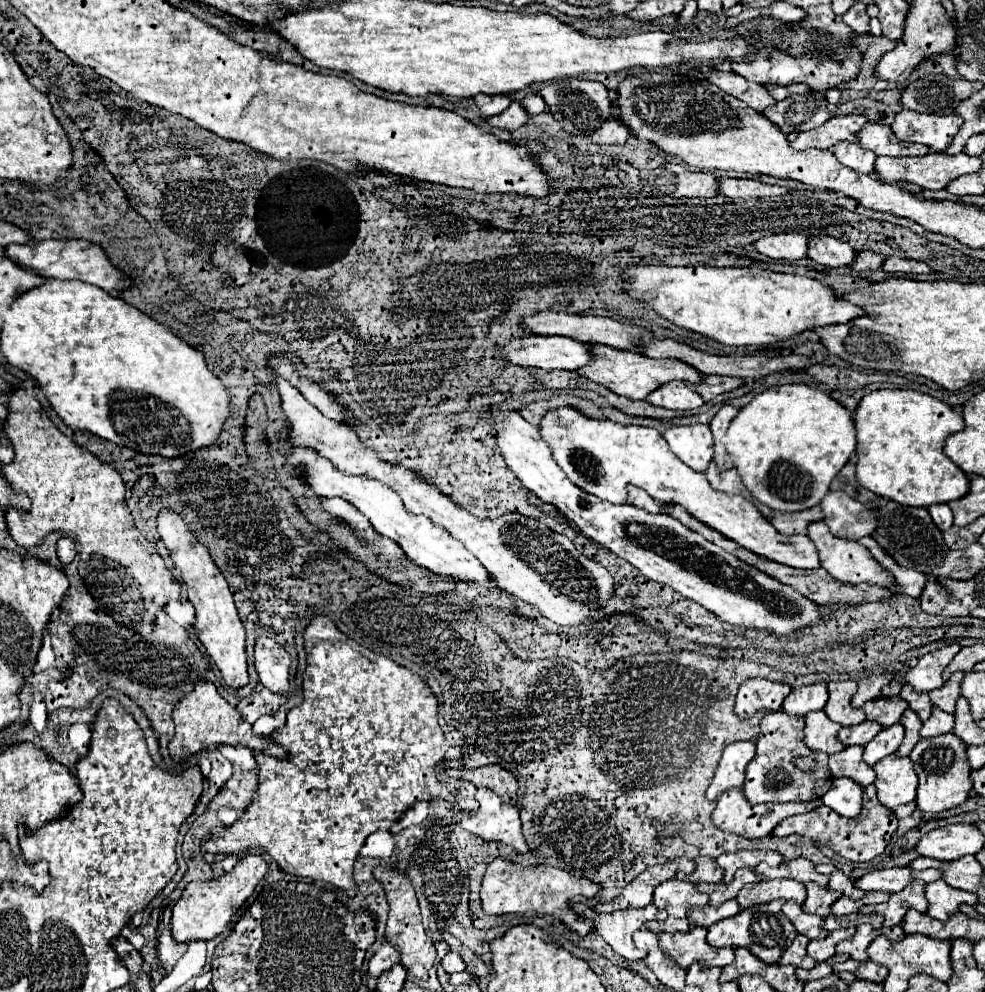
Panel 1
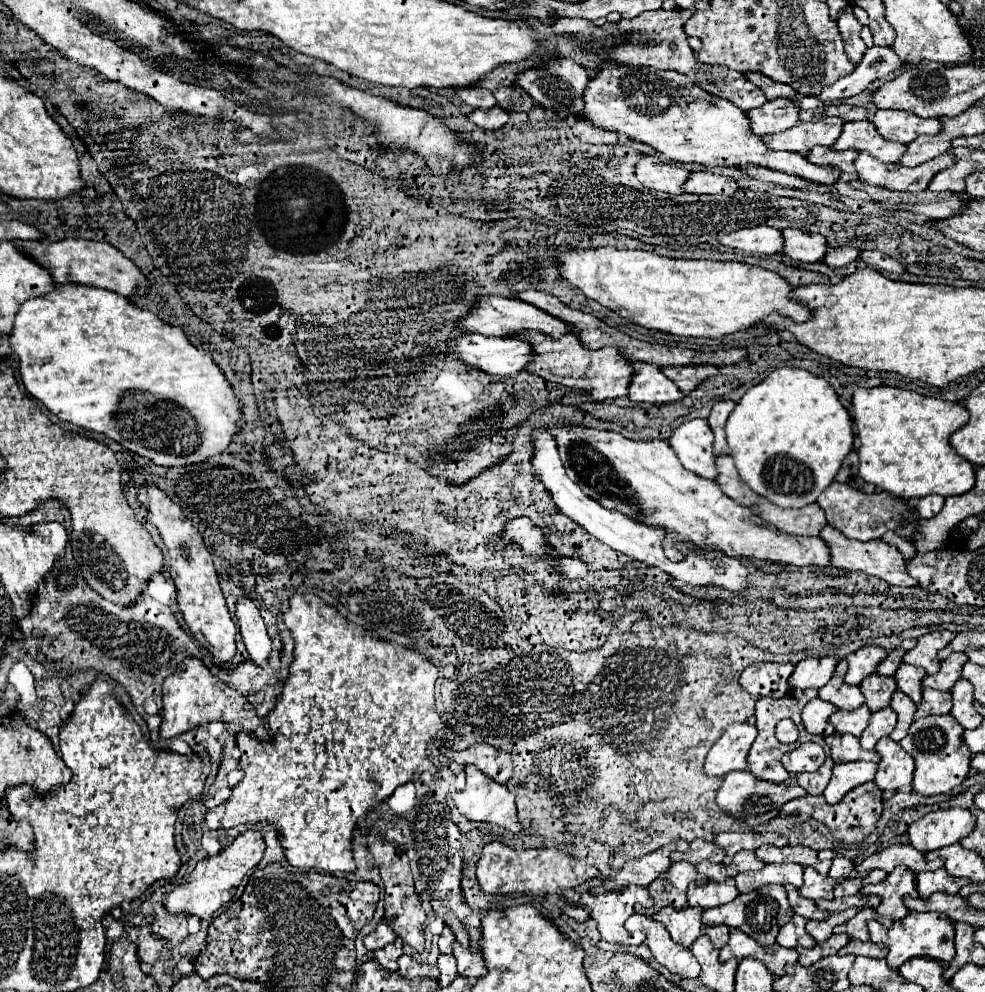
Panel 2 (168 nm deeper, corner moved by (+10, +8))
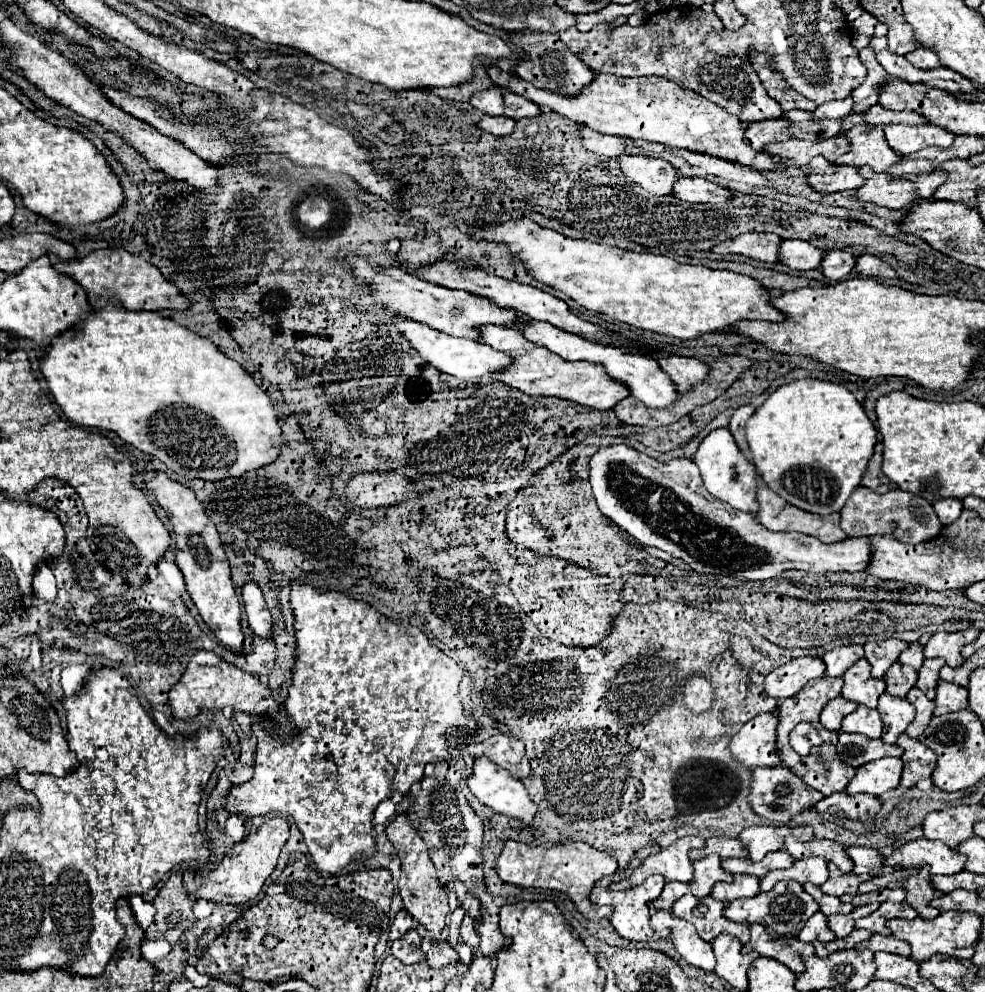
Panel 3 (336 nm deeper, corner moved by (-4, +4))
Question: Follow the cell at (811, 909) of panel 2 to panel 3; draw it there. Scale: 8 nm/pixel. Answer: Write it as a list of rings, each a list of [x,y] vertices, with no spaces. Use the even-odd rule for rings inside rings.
[[[804,884],[804,890],[814,898],[814,902],[820,906],[820,912],[830,916],[830,914],[850,914],[854,910],[852,904],[842,904],[840,898],[834,898],[834,896],[828,896],[824,894],[818,886],[814,884]]]

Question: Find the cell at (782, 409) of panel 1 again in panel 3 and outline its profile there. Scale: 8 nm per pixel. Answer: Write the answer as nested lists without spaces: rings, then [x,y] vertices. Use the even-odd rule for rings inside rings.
[[[804,378],[776,388],[766,402],[756,408],[746,422],[746,440],[758,474],[780,498],[806,512],[832,514],[838,512],[854,488],[860,486],[866,464],[874,454],[876,428],[848,388],[834,382]]]

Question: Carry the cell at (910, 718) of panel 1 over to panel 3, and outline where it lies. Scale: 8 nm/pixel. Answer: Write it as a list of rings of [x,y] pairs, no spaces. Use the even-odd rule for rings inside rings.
[[[912,688],[912,690],[906,694],[906,700],[916,708],[916,718],[914,718],[914,722],[908,726],[906,734],[908,734],[910,738],[918,738],[918,736],[926,730],[926,726],[928,726],[928,722],[930,722],[930,718],[932,718],[934,702],[928,700],[918,688]]]

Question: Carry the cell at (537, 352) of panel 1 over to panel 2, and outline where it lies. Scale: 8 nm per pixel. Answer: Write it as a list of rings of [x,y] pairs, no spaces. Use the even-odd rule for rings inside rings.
[[[462,334],[450,340],[448,348],[468,368],[492,376],[516,374],[532,358],[530,344],[518,338],[490,338],[480,334]]]

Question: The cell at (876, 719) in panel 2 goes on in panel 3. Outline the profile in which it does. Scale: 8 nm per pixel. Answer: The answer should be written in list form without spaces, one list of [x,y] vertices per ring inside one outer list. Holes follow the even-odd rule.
[[[888,694],[880,696],[878,702],[878,712],[884,722],[884,732],[882,732],[882,742],[894,744],[896,738],[908,728],[908,724],[914,720],[914,706],[906,702],[904,698],[892,698]]]

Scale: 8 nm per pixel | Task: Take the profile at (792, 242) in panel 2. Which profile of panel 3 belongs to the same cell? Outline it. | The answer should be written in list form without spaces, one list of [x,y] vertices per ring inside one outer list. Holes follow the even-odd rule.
[[[782,240],[780,244],[780,262],[792,270],[810,270],[818,268],[824,258],[822,248],[814,248],[806,240]]]

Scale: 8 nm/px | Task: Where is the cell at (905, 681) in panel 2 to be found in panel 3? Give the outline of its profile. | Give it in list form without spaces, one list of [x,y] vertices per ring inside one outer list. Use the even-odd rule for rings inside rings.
[[[924,660],[922,668],[918,670],[918,682],[916,688],[920,688],[930,700],[934,700],[936,696],[936,684],[938,684],[938,672],[944,666],[944,660]]]

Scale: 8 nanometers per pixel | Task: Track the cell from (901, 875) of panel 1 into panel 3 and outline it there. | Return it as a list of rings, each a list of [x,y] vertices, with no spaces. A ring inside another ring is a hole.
[[[918,838],[894,850],[884,864],[896,866],[896,868],[916,868],[926,864],[932,874],[956,874],[964,870],[964,862],[966,862],[966,856],[946,848],[946,844]]]

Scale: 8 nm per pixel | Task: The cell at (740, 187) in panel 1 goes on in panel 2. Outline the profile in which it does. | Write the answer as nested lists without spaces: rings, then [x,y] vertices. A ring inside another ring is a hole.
[[[690,172],[682,188],[686,194],[734,194],[738,184],[732,178],[724,178],[712,172]]]

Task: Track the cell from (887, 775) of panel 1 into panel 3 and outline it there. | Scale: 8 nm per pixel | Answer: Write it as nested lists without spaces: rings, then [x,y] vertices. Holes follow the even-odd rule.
[[[908,734],[898,736],[896,744],[904,750],[904,754],[902,754],[904,772],[902,772],[900,786],[912,788],[912,786],[916,786],[918,780],[932,776],[932,770],[936,766],[936,756],[930,748],[926,748],[918,740],[910,740]]]

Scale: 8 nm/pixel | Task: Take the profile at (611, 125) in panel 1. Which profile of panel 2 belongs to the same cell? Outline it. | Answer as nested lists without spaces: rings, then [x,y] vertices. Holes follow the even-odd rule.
[[[576,120],[572,128],[578,128],[578,140],[588,144],[616,144],[618,136],[616,132],[606,132],[596,126],[592,126],[588,120]]]

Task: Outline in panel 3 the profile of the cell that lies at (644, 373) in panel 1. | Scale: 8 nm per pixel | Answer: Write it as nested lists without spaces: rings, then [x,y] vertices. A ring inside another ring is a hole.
[[[486,324],[486,326],[482,326],[480,342],[486,342],[496,350],[502,350],[502,352],[508,352],[510,356],[514,356],[514,364],[510,368],[506,368],[506,372],[500,372],[494,378],[512,388],[518,388],[518,390],[530,394],[530,396],[566,398],[566,400],[572,400],[576,404],[596,408],[596,410],[610,410],[616,402],[630,396],[628,386],[624,382],[612,378],[610,374],[606,374],[602,364],[562,360],[558,354],[550,352],[546,346],[526,340],[524,334],[516,328],[498,328],[494,324]]]

